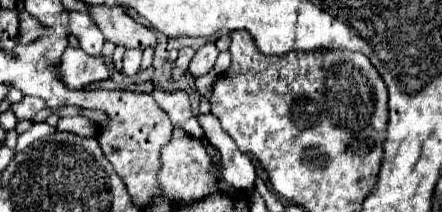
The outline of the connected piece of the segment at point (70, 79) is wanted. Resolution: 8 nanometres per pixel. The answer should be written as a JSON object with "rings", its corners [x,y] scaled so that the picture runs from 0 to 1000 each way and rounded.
{"rings":[[[152,226],[138,292],[143,387],[161,415],[192,415],[215,377],[247,368],[247,330],[229,274],[210,274],[183,226]]]}

